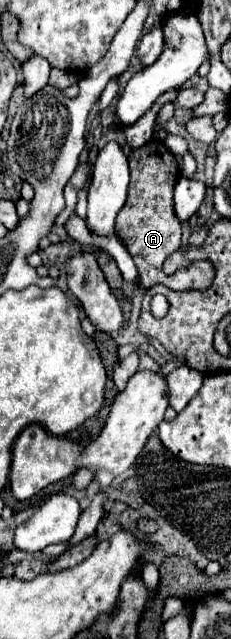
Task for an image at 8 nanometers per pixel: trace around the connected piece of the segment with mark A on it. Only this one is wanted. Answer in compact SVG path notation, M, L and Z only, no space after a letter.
M149 141L147 145L135 149L129 157L129 169L131 169L131 183L129 183L129 195L127 195L127 203L123 205L123 209L117 215L117 223L115 223L115 235L125 243L125 247L129 249L131 257L135 259L135 265L139 269L139 281L143 289L149 289L155 283L161 283L175 291L183 291L187 289L177 289L177 285L171 285L169 279L173 276L165 275L161 271L163 261L181 247L181 223L179 219L175 219L175 209L173 209L173 187L179 179L177 173L177 163L175 157L167 151L167 147L163 147L163 143L159 141Z

